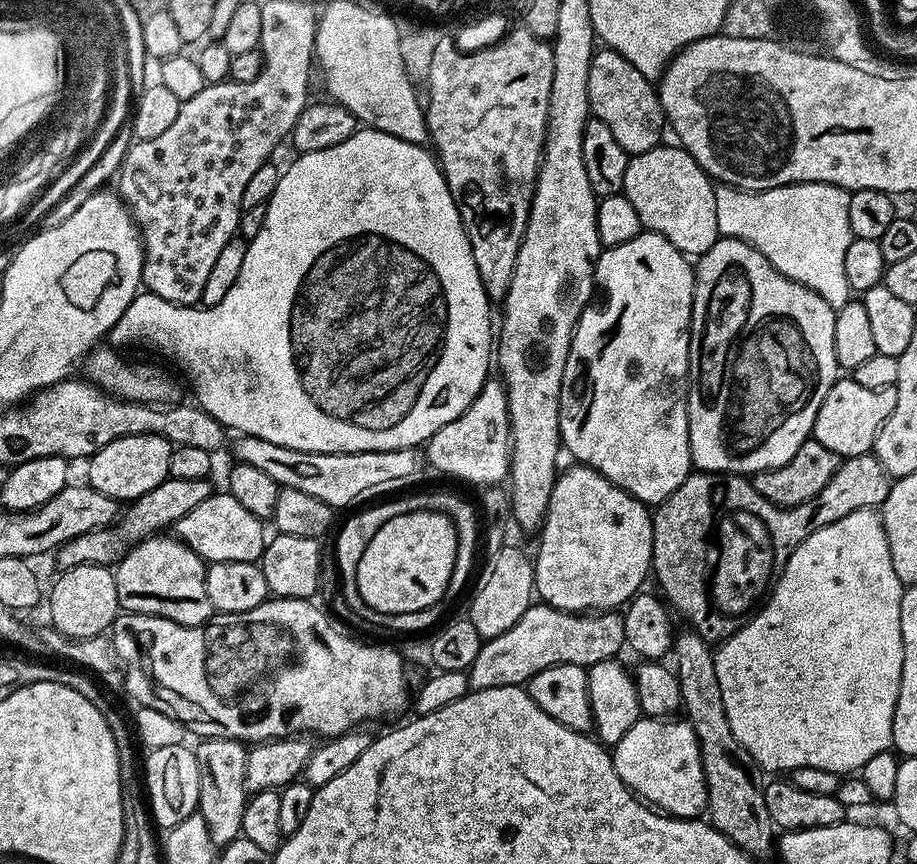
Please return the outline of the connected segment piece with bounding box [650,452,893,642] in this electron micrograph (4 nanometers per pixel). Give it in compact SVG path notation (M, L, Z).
M863 452L861 456L850 456L841 459L838 470L826 486L814 498L806 502L796 504L793 508L781 508L780 505L762 498L758 490L754 490L751 479L747 476L734 476L727 472L701 472L693 471L666 498L661 504L655 505L652 512L652 567L651 575L656 576L660 583L659 591L663 599L667 601L673 609L676 608L684 615L684 620L689 629L699 634L703 640L709 642L723 642L732 637L739 629L732 626L732 622L720 618L720 616L710 616L702 592L702 578L704 578L704 560L706 560L706 550L704 550L704 536L710 526L710 496L712 492L734 492L734 498L746 498L746 508L750 506L756 510L756 516L760 516L760 534L764 534L764 528L768 528L768 534L772 534L772 542L776 550L786 550L788 544L780 542L784 536L780 536L776 530L778 528L788 528L790 544L797 548L814 530L822 530L822 526L830 526L838 522L838 518L846 518L846 514L854 514L854 510L863 508L875 509L886 502L886 494L890 494L893 481L890 479L888 471L878 462L878 458L872 452Z

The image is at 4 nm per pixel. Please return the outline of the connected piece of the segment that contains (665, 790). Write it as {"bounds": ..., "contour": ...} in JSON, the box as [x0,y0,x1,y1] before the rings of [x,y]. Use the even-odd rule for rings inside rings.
{"bounds":[610,718,708,818],"contour":[[[641,718],[610,752],[614,770],[629,792],[661,813],[696,818],[708,807],[707,782],[698,738],[687,719]]]}

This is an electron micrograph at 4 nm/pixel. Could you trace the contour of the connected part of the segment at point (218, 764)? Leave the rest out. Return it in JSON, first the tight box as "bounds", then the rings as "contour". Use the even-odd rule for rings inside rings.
{"bounds":[195,737,248,848],"contour":[[[224,737],[203,739],[199,747],[195,747],[196,761],[199,766],[199,806],[198,814],[206,821],[206,828],[210,833],[213,847],[221,848],[237,839],[242,834],[242,814],[245,812],[245,802],[248,791],[245,786],[247,747],[236,740]]]}

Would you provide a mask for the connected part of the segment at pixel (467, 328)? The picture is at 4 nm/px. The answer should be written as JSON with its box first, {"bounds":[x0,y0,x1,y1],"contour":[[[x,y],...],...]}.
{"bounds":[106,134,494,452],"contour":[[[357,134],[346,138],[345,144],[334,146],[326,152],[299,153],[296,159],[300,160],[294,161],[292,168],[285,167],[283,169],[282,183],[277,186],[275,197],[267,203],[268,223],[262,226],[259,237],[251,241],[246,250],[244,271],[238,274],[235,288],[230,290],[230,294],[226,298],[222,298],[222,302],[218,302],[212,308],[175,304],[166,302],[166,298],[158,298],[158,294],[141,290],[136,293],[130,306],[126,306],[122,318],[118,318],[118,322],[114,322],[112,331],[106,337],[107,343],[117,350],[132,348],[136,343],[145,344],[146,347],[161,352],[166,359],[173,360],[188,375],[188,380],[192,383],[192,392],[197,396],[195,399],[202,402],[204,409],[220,424],[223,424],[225,429],[232,431],[233,428],[233,433],[236,434],[266,438],[266,442],[274,442],[274,446],[290,446],[290,450],[301,448],[304,452],[397,452],[399,448],[416,448],[427,445],[429,438],[438,430],[442,430],[442,426],[446,426],[446,422],[454,422],[454,418],[458,418],[471,406],[474,398],[482,390],[485,380],[489,379],[488,363],[491,365],[494,360],[494,320],[492,324],[492,312],[488,309],[490,301],[482,278],[478,274],[478,266],[474,266],[474,254],[468,247],[468,234],[462,230],[460,212],[453,205],[452,195],[446,191],[443,175],[438,174],[437,161],[435,159],[428,160],[427,154],[419,144],[406,144],[402,138],[383,134],[368,135],[372,136]]]}

